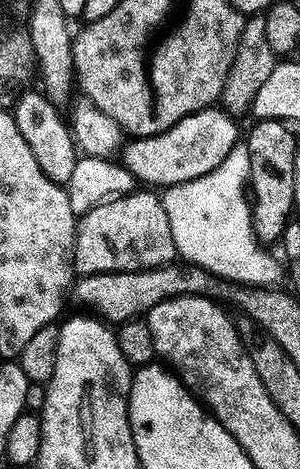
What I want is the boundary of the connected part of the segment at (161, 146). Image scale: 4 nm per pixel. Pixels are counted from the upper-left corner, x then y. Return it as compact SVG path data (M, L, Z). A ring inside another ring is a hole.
M222 109L203 110L181 120L169 128L169 132L128 141L121 150L122 165L127 167L136 180L140 183L148 182L151 188L170 188L201 180L201 176L209 176L209 172L219 168L225 156L229 156L229 152L240 145L241 134L239 138L239 126L235 122L238 121Z

